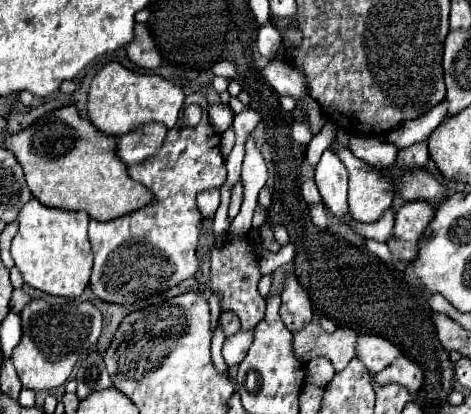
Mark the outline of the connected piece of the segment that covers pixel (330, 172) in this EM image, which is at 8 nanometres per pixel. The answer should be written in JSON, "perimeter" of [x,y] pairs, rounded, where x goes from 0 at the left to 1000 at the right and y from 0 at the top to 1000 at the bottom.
{"perimeter":[[[701,360],[688,365],[679,394],[671,399],[671,447],[679,457],[692,505],[726,539],[739,543],[739,413],[718,374]]]}

